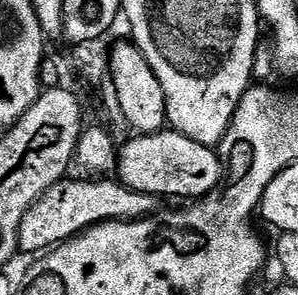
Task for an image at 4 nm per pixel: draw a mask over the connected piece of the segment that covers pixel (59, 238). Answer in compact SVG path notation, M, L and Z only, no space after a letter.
M66 177L51 185L51 189L47 189L47 193L43 193L43 197L39 197L35 205L31 205L31 209L27 209L27 213L21 218L19 232L19 247L22 252L36 256L68 243L97 223L111 223L118 219L145 219L158 210L158 196L128 191L116 178L73 178Z

